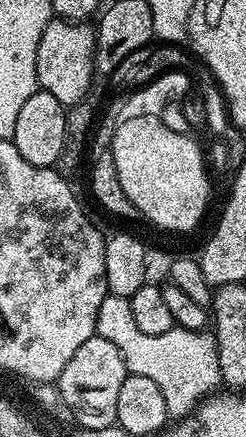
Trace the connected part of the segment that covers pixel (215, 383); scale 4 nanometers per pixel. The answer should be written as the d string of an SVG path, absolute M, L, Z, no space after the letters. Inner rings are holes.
M108 294L103 297L103 305L99 305L95 334L119 349L128 374L148 377L159 385L170 420L193 414L202 399L209 398L222 386L217 340L208 330L192 331L174 325L167 333L142 333L131 318L128 299Z

